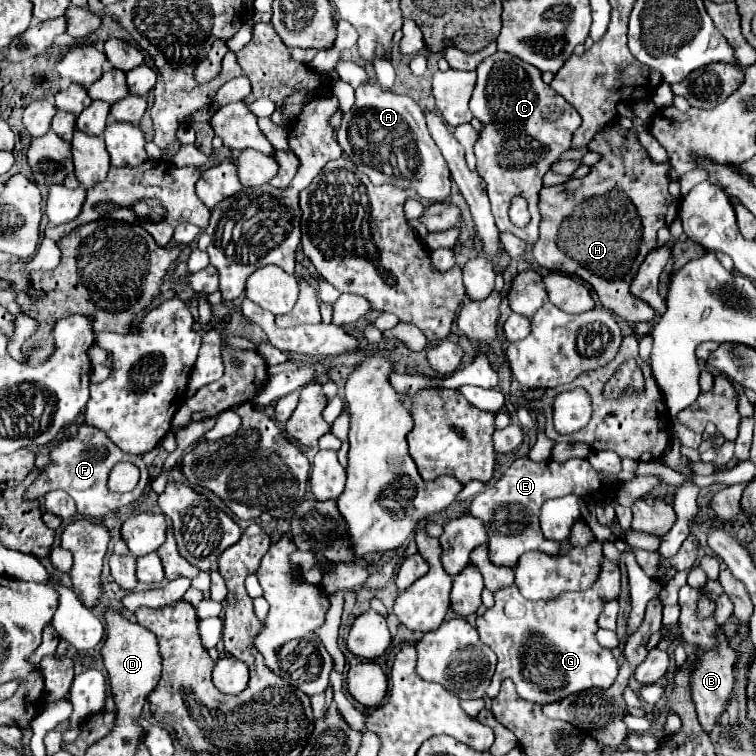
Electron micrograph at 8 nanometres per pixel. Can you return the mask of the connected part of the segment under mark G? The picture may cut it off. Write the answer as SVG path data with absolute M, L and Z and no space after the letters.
M606 557L600 559L598 579L588 591L566 591L552 601L525 601L515 584L496 591L494 607L490 607L484 615L476 617L476 625L474 625L480 641L488 645L498 657L496 673L486 689L488 697L494 698L498 694L504 679L512 679L518 695L524 701L536 705L556 703L568 697L570 693L580 693L590 687L600 687L600 689L610 687L618 675L618 663L612 657L610 649L598 645L594 631L598 629L596 619L602 611L604 599L614 599L616 595L620 595L620 565L618 561Z

